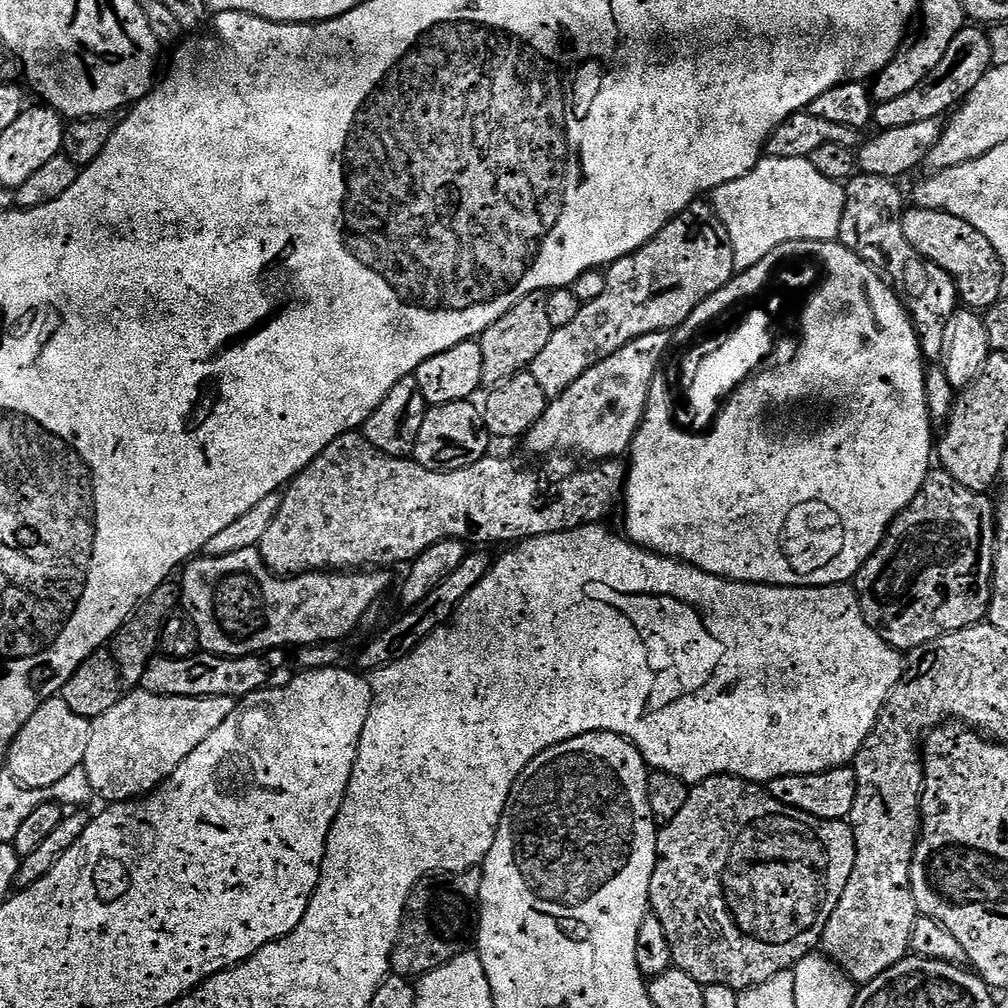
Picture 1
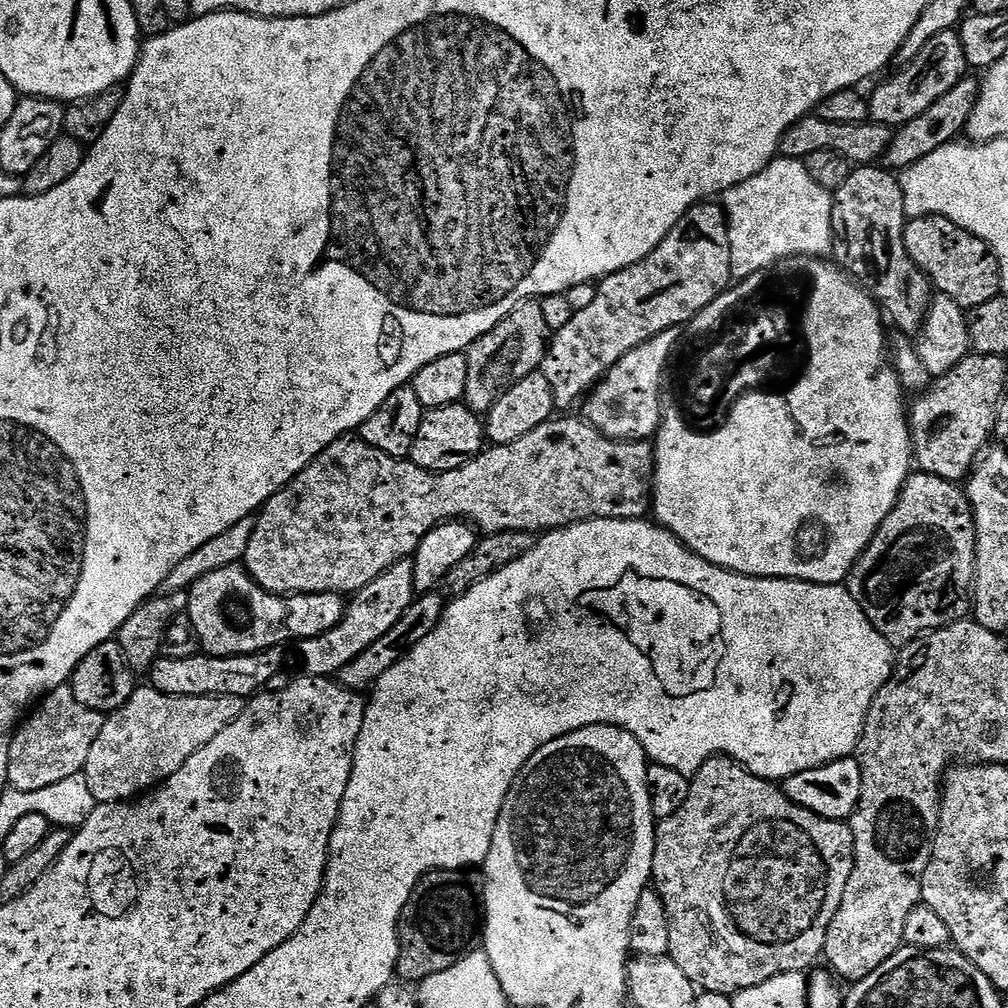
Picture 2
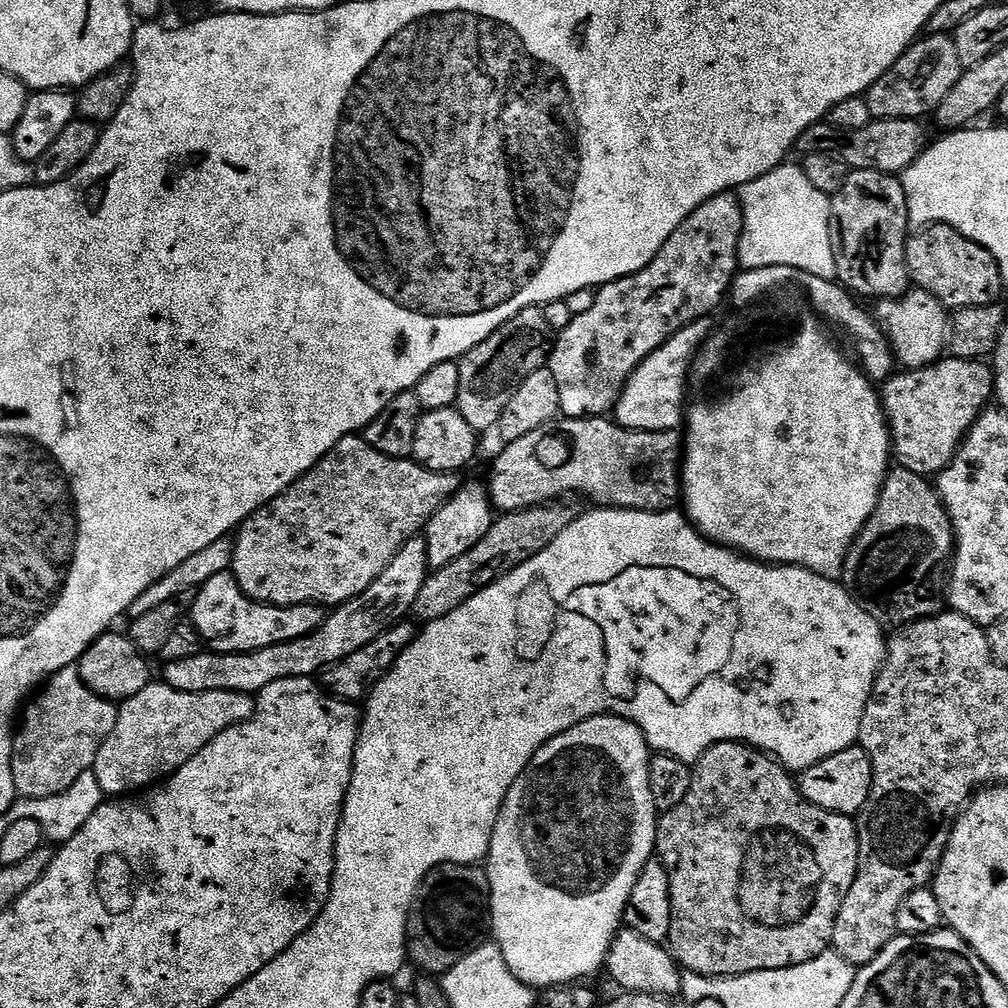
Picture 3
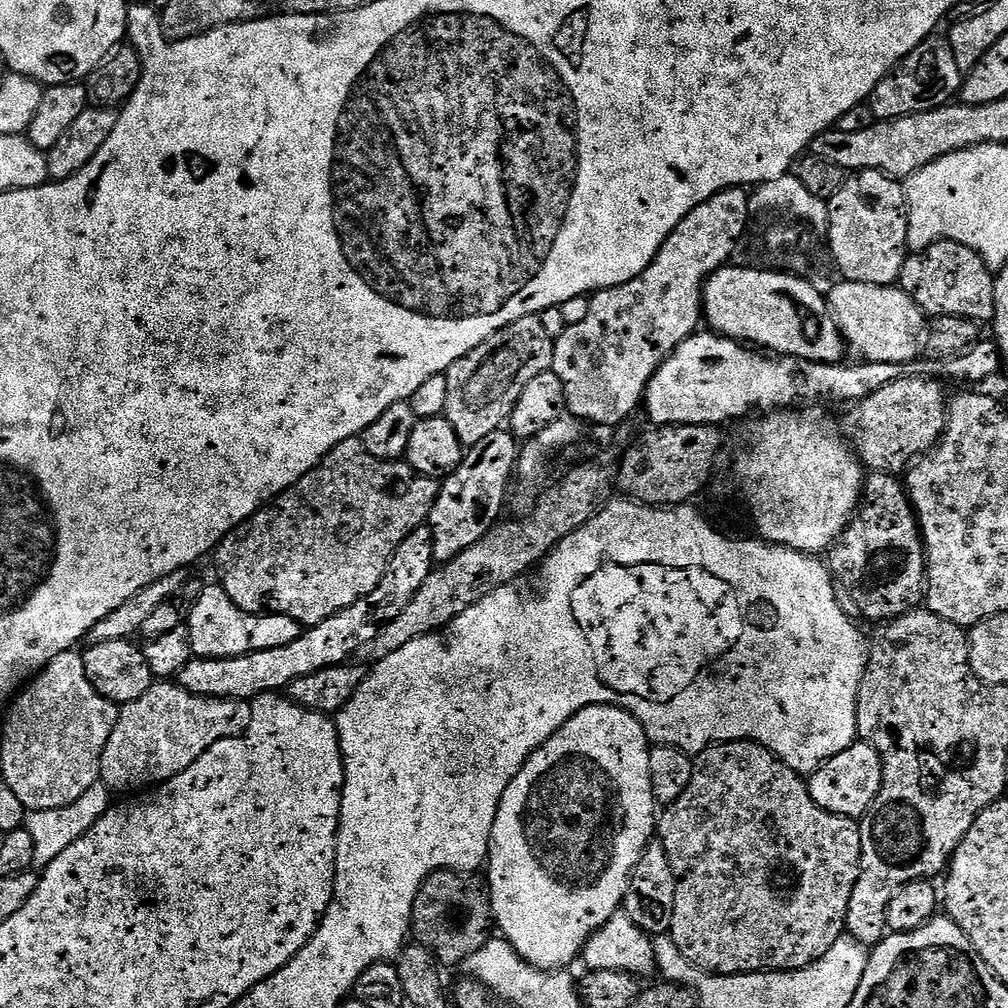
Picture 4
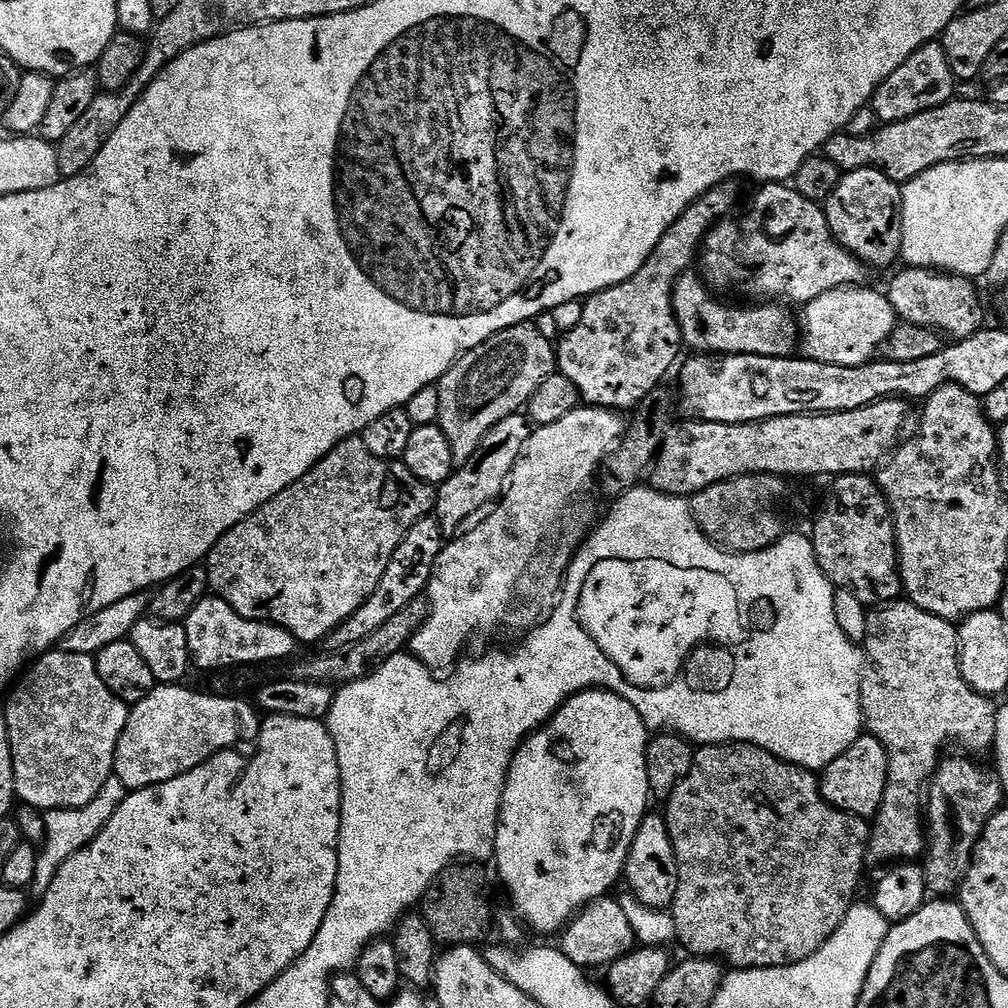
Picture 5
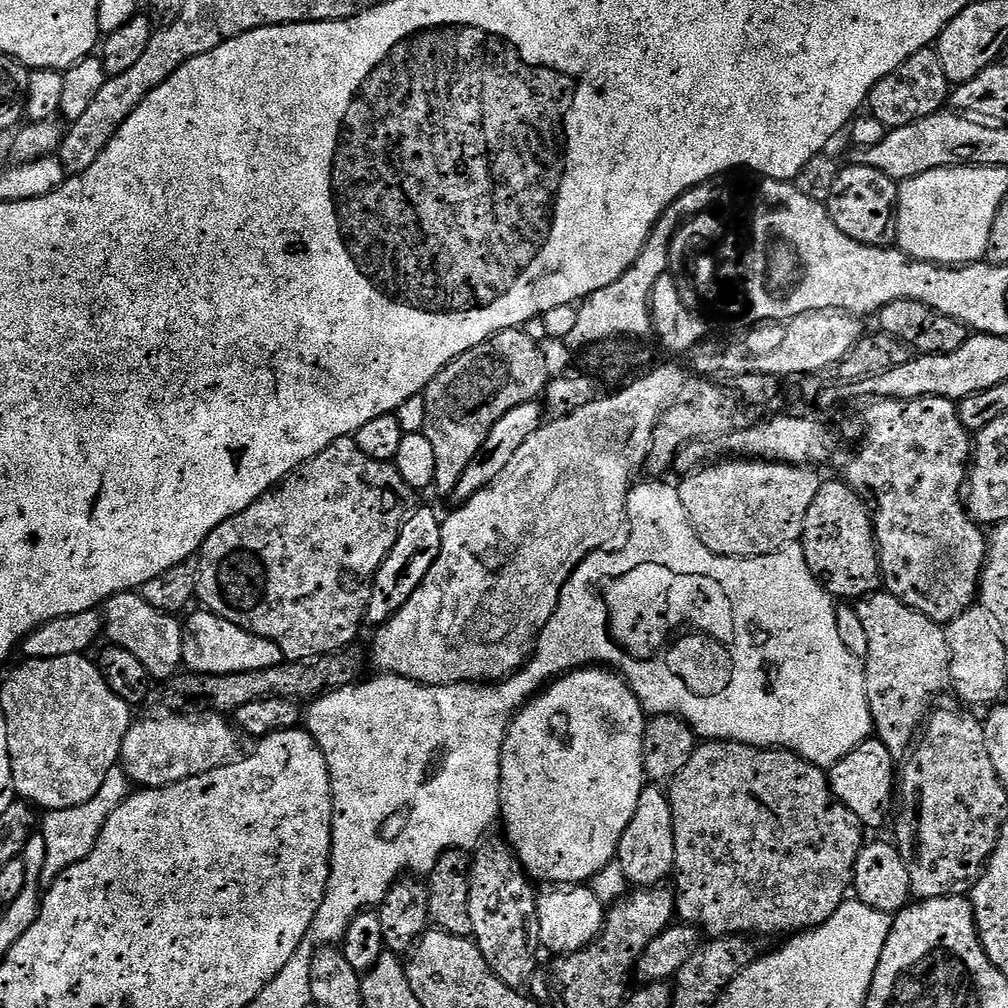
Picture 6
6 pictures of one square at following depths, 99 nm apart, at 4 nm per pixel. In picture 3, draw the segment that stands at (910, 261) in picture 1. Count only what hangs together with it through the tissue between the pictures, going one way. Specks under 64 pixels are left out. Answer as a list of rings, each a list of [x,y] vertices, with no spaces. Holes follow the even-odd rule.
[[[853,171],[831,202],[838,229],[836,280],[857,297],[873,296],[876,302],[907,296],[910,277],[904,245],[908,243],[910,225],[903,183],[887,172]]]

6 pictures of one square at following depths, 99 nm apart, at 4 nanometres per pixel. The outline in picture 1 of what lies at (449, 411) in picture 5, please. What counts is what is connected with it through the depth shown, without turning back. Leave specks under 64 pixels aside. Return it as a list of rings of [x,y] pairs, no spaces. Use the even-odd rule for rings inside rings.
[[[535,292],[522,298],[498,322],[491,324],[478,338],[482,346],[482,378],[484,384],[495,386],[514,378],[519,372],[531,369],[534,358],[542,354],[546,342],[552,337],[552,327],[544,292]]]

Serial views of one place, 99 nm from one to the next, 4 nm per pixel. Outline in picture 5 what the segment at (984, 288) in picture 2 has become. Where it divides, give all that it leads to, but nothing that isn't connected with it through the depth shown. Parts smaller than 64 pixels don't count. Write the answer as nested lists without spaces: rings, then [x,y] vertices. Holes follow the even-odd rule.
[[[905,267],[886,287],[890,306],[905,324],[917,324],[923,328],[934,328],[953,341],[965,340],[981,331],[984,324],[984,308],[971,279],[955,276],[935,268]]]

